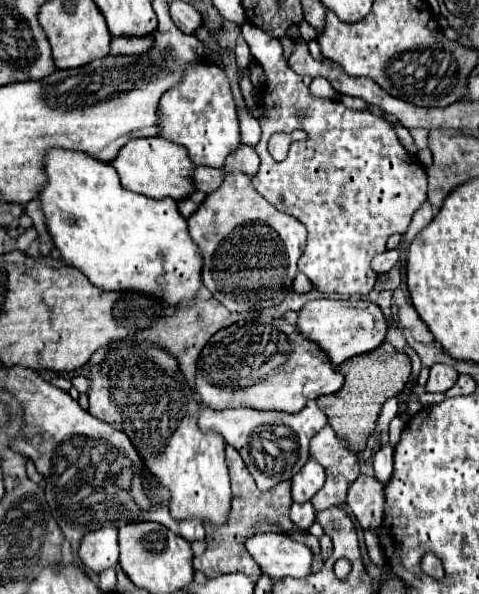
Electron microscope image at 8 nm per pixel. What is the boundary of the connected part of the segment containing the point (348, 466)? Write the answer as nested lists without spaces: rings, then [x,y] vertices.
[[[331,426],[323,428],[311,440],[311,458],[325,466],[327,480],[325,486],[313,496],[315,510],[327,510],[333,506],[343,506],[347,498],[349,484],[359,476],[359,456],[343,438],[339,438]]]

